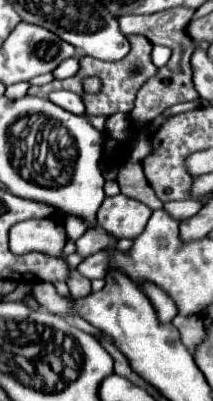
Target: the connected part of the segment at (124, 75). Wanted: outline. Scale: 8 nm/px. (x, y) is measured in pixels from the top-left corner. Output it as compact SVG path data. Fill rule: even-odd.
M128 36L130 42L130 52L118 60L118 62L102 62L98 58L92 56L78 56L80 62L80 70L76 76L66 78L66 80L52 80L50 84L40 86L38 90L28 90L30 96L38 96L38 98L46 98L52 90L70 90L82 96L84 106L86 106L86 114L90 116L112 116L116 112L130 112L134 108L134 96L138 92L138 88L156 74L156 66L150 60L150 52L152 52L152 44L148 42L148 38L144 36ZM86 76L98 76L102 78L102 92L100 94L86 94L82 90L82 78Z

